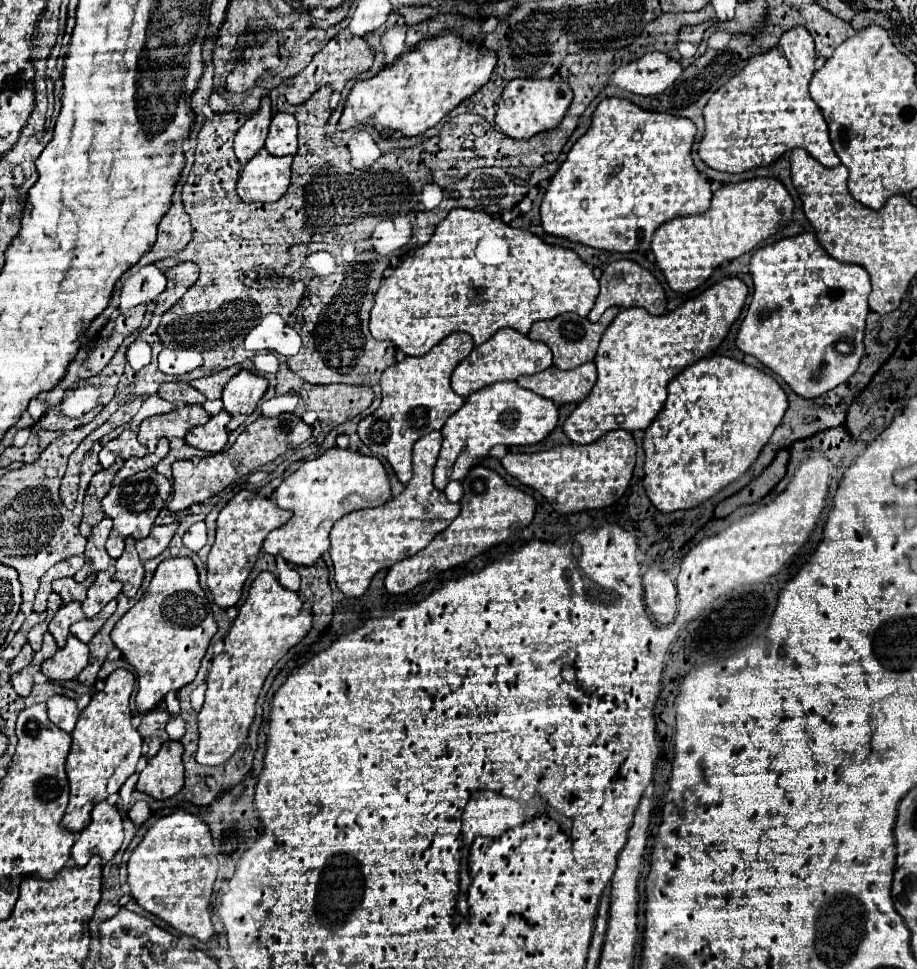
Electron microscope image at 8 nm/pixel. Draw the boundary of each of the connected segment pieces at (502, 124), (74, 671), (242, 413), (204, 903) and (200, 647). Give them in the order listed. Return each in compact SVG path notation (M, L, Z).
M517 78L517 80L511 80L501 94L501 100L497 104L495 124L503 134L511 138L531 138L543 130L555 128L565 116L571 100L573 100L573 92L563 80Z
M69 636L65 648L41 664L41 672L49 680L75 680L89 662L89 648L79 638Z
M241 370L235 374L223 388L223 404L225 410L231 414L231 422L227 424L229 430L235 430L239 424L245 422L245 418L255 410L259 398L265 394L269 382L253 374L249 370Z
M173 812L169 816L159 818L143 836L139 846L131 852L131 858L127 862L127 874L129 874L129 890L135 902L145 908L147 912L159 916L167 924L171 924L175 930L181 934L199 938L207 942L213 936L213 924L211 924L211 914L209 914L209 902L213 894L213 882L217 876L217 858L213 854L213 840L209 826L189 814L189 812Z
M167 558L157 566L147 592L115 624L115 628L111 632L111 640L121 650L123 658L137 670L137 676L139 676L139 688L137 688L135 704L137 704L137 710L141 714L153 710L163 700L163 696L167 692L179 690L181 686L195 680L195 674L199 670L199 662L205 656L207 646L217 632L213 612L205 604L207 604L205 592L199 586L197 570L195 570L195 564L191 562L191 558Z

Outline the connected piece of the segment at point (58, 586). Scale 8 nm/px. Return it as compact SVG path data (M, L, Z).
M91 574L85 582L75 582L73 578L53 580L53 592L57 592L57 594L63 598L65 604L67 604L67 602L73 602L73 600L83 602L85 596L87 596L87 588L89 588L89 584L93 582L93 578L95 578L95 574Z

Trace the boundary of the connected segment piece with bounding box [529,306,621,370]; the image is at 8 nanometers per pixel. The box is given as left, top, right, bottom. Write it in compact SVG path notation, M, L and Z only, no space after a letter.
M617 306L607 308L605 314L601 316L601 320L595 322L595 324L589 322L587 318L581 318L579 314L573 314L573 312L561 314L561 316L557 316L557 318L553 318L553 320L535 322L535 324L531 326L529 338L531 338L531 340L541 340L541 342L545 342L545 344L551 348L551 352L553 352L553 364L555 364L559 370L573 370L573 368L581 366L581 364L593 360L593 356L595 356L595 352L597 352L597 346L599 346L599 340L601 340L605 328L613 322L613 318L619 314L619 310L621 310L621 308L617 308Z

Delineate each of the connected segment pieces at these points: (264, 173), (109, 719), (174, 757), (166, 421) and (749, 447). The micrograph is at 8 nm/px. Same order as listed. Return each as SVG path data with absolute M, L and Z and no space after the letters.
M259 150L243 168L237 192L245 202L277 202L289 188L293 156L275 158L267 150Z
M119 668L109 674L105 688L93 694L89 706L81 712L75 730L71 732L73 744L67 756L67 780L69 780L69 806L61 824L71 832L81 832L91 822L91 810L97 802L109 794L119 792L123 782L135 772L141 758L143 738L131 724L129 698L135 686L135 678L129 670Z
M167 740L161 750L149 758L145 770L139 774L137 790L153 796L155 800L167 800L183 788L183 744Z
M179 406L167 414L145 418L139 426L139 442L145 444L149 452L153 452L159 438L183 438L191 428L207 424L209 418L211 416L203 410L203 406Z
M707 356L693 362L671 380L667 390L669 396L663 410L645 430L643 486L657 510L675 512L699 506L747 472L781 422L787 410L787 396L769 374L727 356Z

